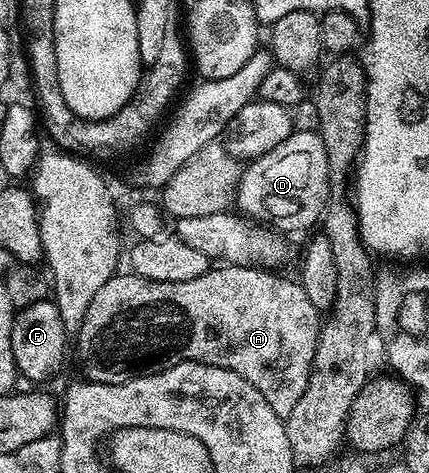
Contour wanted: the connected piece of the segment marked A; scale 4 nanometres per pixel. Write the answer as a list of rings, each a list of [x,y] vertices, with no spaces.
[[[223,263],[218,267],[208,269],[205,275],[197,275],[197,279],[185,279],[185,283],[154,281],[153,279],[138,277],[136,273],[130,271],[116,272],[114,277],[107,280],[105,287],[101,287],[101,291],[97,291],[97,295],[93,295],[93,301],[89,303],[89,307],[85,311],[85,317],[77,330],[77,336],[79,336],[79,365],[83,368],[82,376],[89,381],[113,385],[128,380],[128,378],[140,371],[151,371],[156,367],[166,366],[168,363],[200,361],[206,365],[216,365],[217,367],[225,367],[229,371],[237,371],[237,375],[241,375],[246,381],[253,383],[253,387],[257,387],[257,391],[261,391],[261,395],[265,395],[265,403],[269,403],[269,407],[273,407],[276,415],[286,419],[293,411],[293,407],[297,407],[297,399],[301,399],[301,395],[307,386],[308,375],[311,373],[311,359],[315,354],[315,347],[319,338],[320,310],[311,302],[309,295],[305,295],[305,291],[298,280],[291,278],[290,281],[287,277],[279,278],[273,273],[266,273],[269,271],[263,267],[233,265],[230,263]]]

